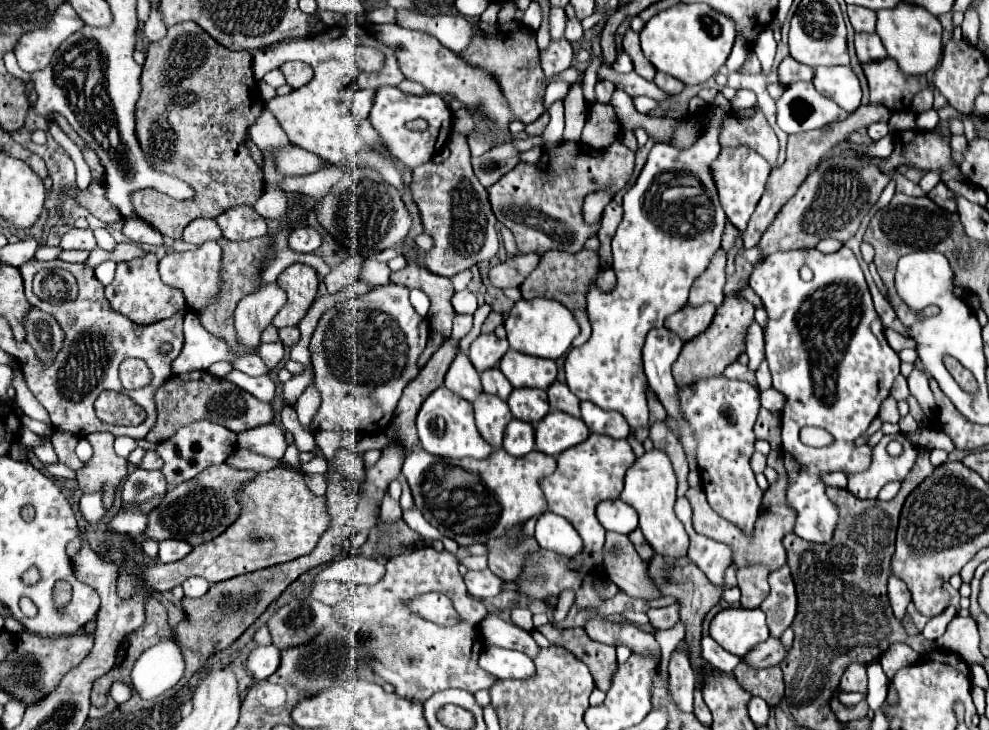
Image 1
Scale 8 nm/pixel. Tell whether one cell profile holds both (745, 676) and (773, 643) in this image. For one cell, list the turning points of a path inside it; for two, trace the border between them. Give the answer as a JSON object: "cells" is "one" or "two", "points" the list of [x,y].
{"cells":"two","points":[[741,661],[745,662],[748,666],[751,666],[755,669],[766,669],[770,666],[780,665]]}

